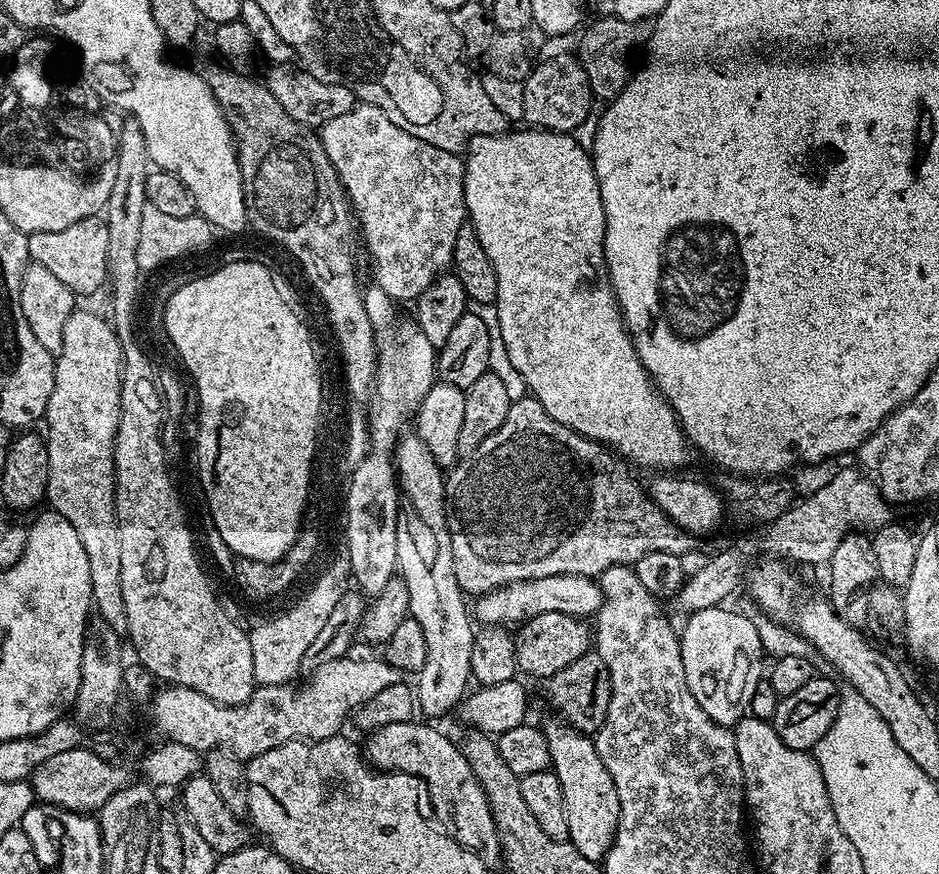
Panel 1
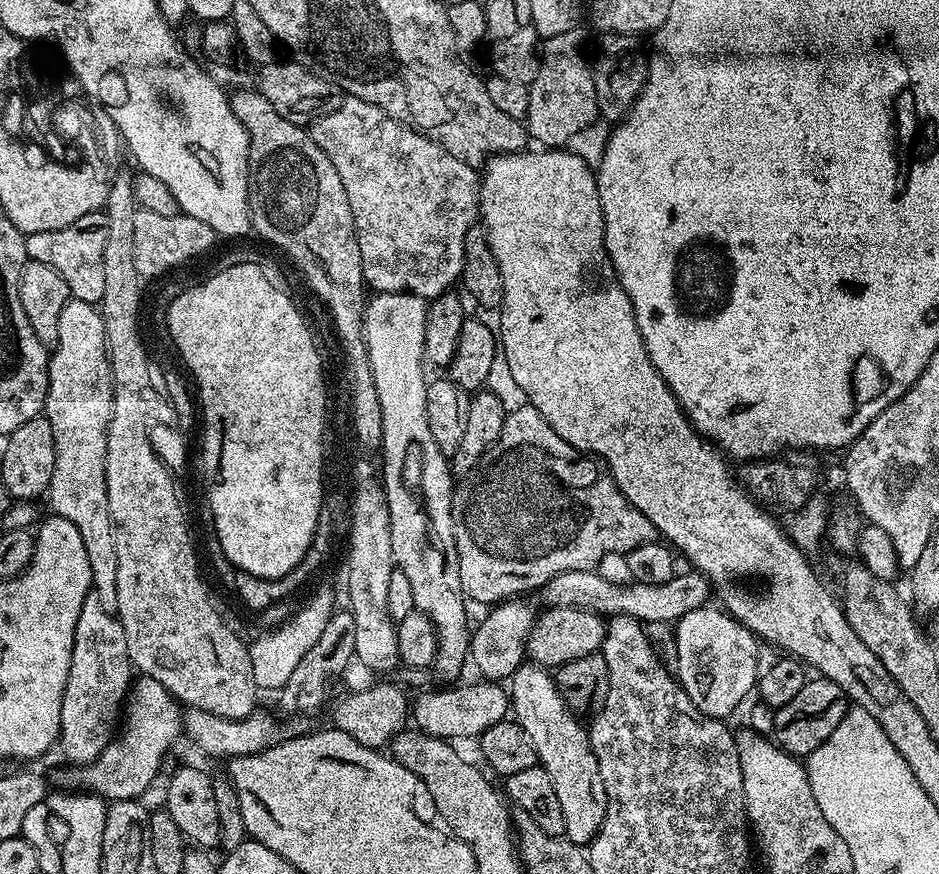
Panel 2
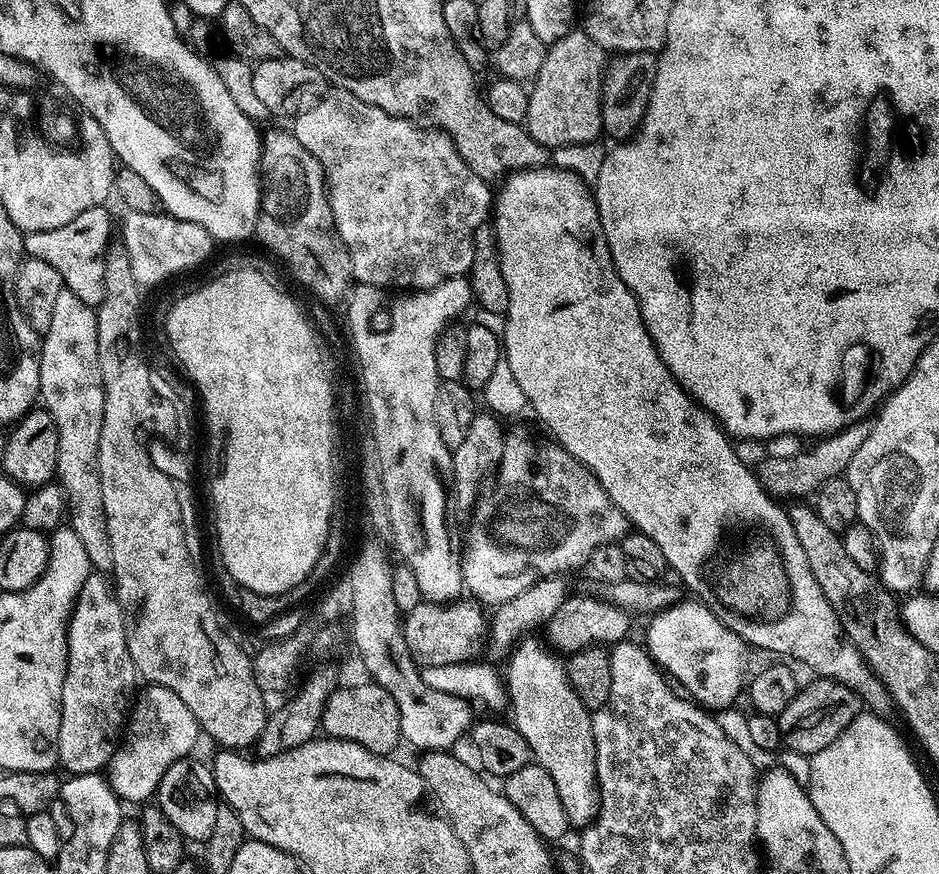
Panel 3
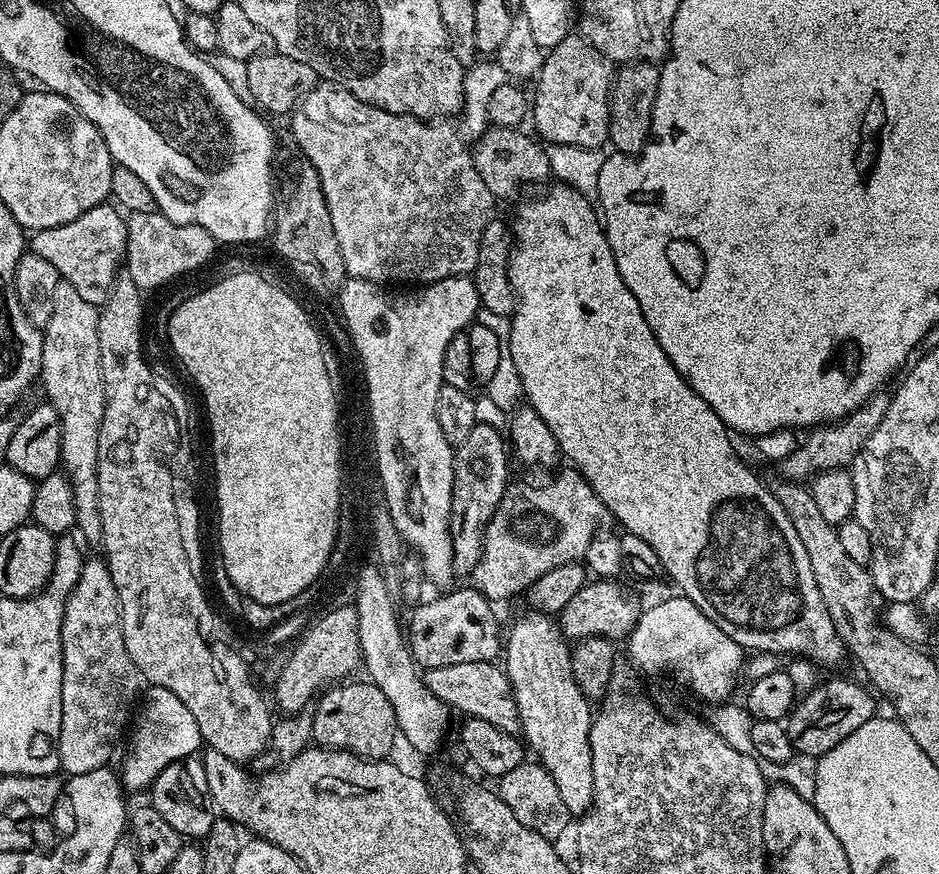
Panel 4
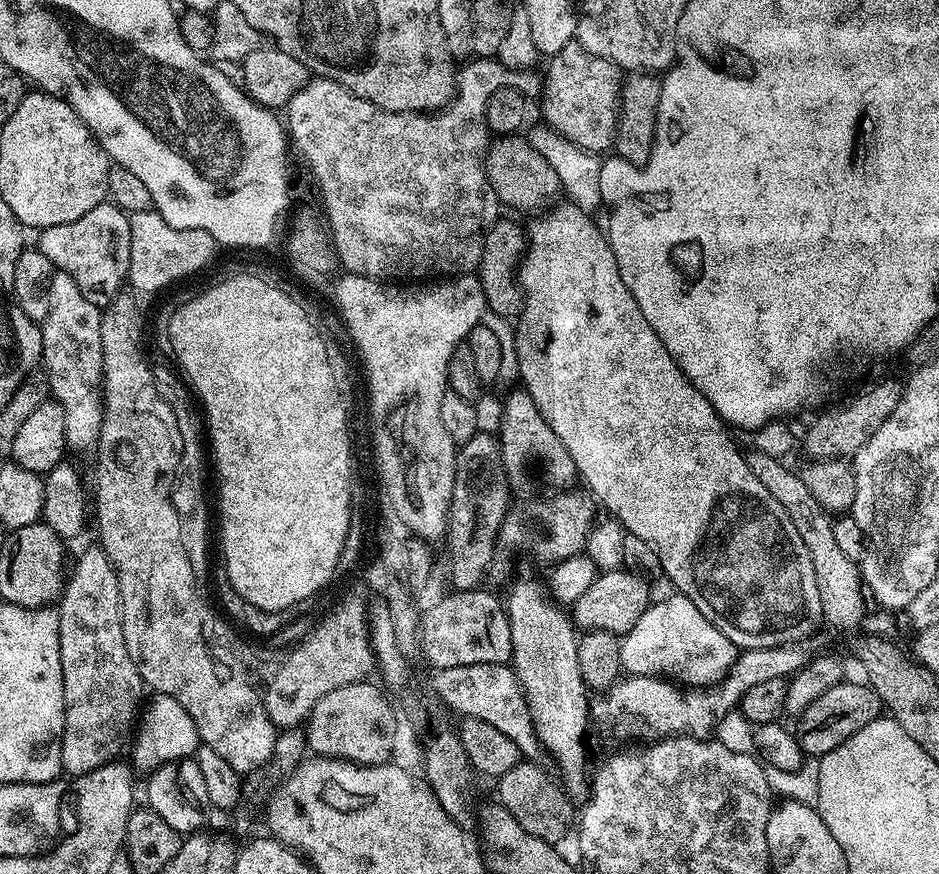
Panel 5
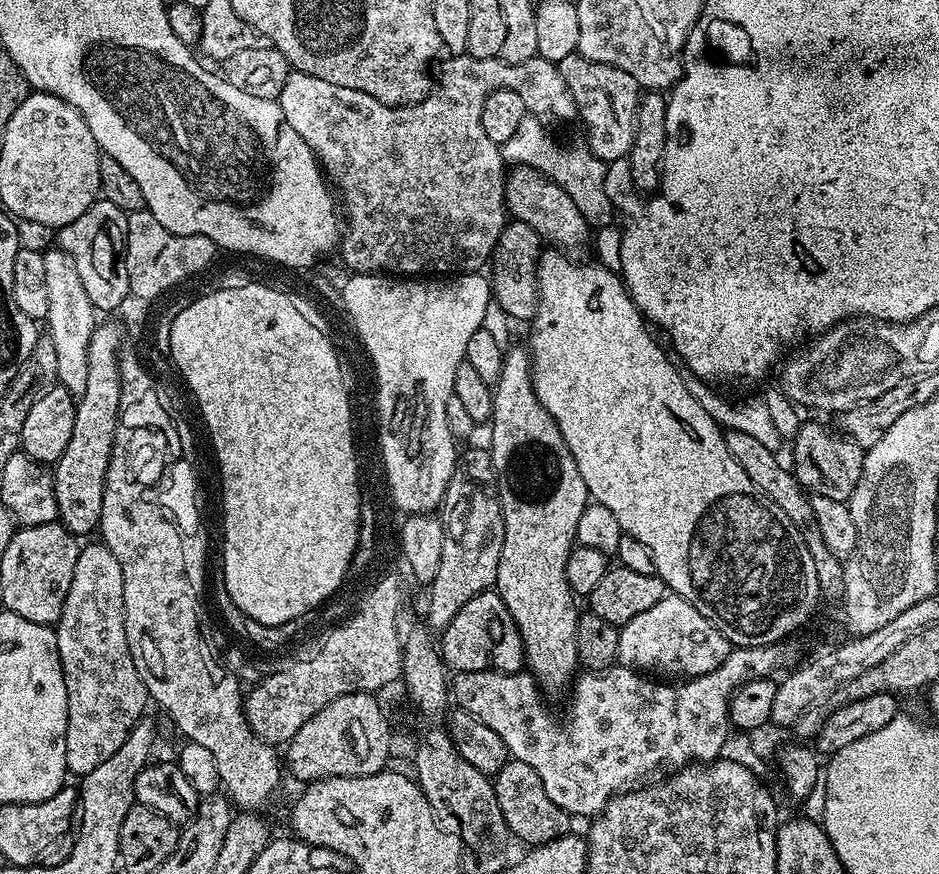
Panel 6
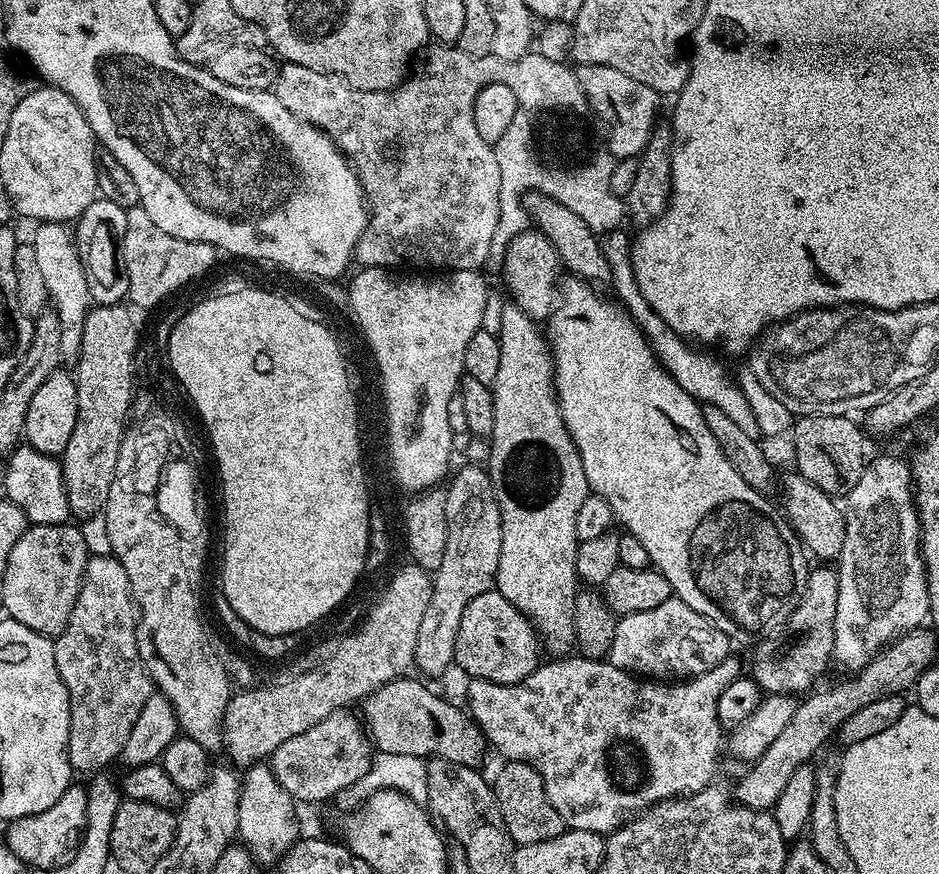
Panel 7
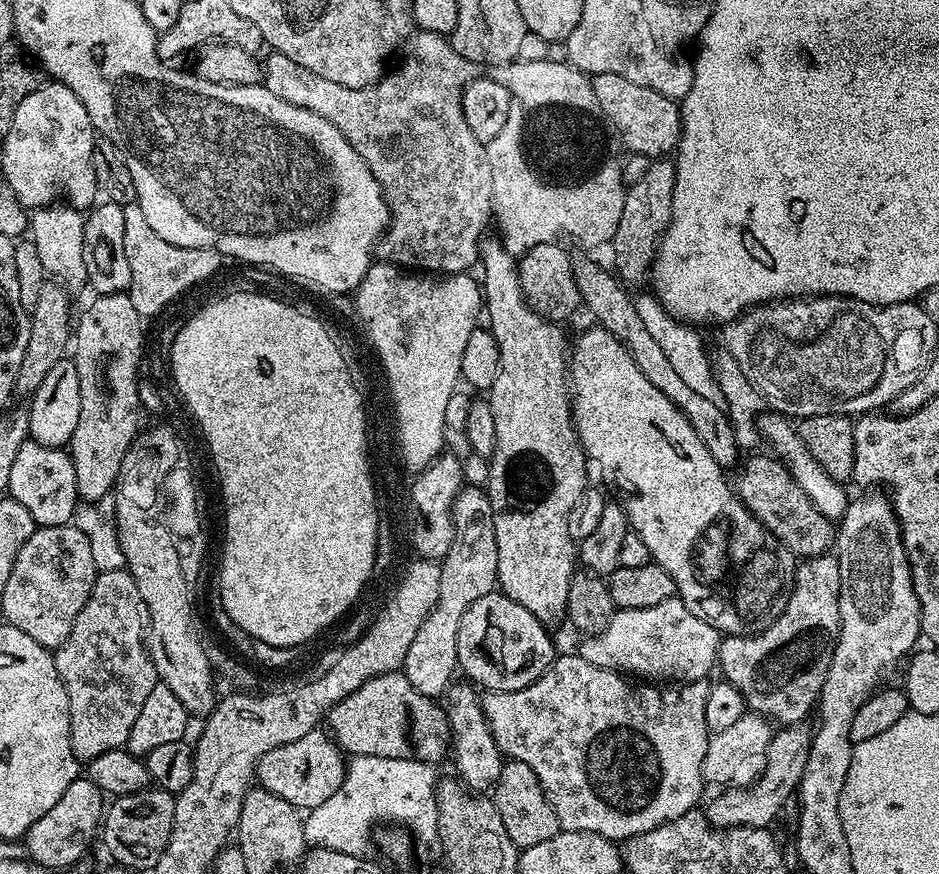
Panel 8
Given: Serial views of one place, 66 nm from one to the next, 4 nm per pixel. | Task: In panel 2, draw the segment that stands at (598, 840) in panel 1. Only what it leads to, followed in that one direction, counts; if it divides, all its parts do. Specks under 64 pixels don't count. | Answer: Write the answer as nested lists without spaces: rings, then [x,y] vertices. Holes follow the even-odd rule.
[[[525,662],[511,678],[511,715],[530,738],[540,767],[550,774],[558,803],[562,805],[564,836],[570,843],[587,846],[600,833],[608,809],[606,782],[598,770],[598,758],[588,740],[588,728],[569,709],[556,688],[553,673],[539,664]]]

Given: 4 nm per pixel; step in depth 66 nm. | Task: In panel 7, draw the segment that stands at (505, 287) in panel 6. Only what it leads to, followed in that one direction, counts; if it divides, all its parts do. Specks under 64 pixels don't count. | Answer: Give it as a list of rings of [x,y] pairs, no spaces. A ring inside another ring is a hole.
[[[538,230],[517,232],[511,239],[508,249],[504,252],[504,284],[508,287],[507,299],[516,304],[518,310],[522,310],[522,314],[526,314],[531,320],[547,321],[558,303],[556,275],[562,272],[560,255]]]

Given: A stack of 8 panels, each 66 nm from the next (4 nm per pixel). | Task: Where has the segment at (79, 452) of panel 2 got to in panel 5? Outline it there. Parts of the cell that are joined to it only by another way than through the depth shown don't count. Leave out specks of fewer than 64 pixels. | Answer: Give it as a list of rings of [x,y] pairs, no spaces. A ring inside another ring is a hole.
[[[56,270],[53,271],[50,282],[50,314],[42,322],[43,367],[48,374],[50,382],[51,399],[56,400],[66,410],[66,442],[68,448],[86,448],[95,445],[100,437],[100,422],[103,418],[102,409],[102,375],[104,363],[102,362],[102,326],[100,325],[101,309],[96,307],[82,290],[78,290],[78,282],[70,278],[70,274]]]

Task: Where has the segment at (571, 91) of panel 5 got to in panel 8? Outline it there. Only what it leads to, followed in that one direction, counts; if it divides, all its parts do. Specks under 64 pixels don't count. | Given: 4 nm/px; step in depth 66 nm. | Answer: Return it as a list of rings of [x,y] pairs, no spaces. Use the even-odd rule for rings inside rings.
[[[598,74],[591,77],[591,92],[591,99],[598,104],[623,147],[625,144],[630,151],[637,152],[640,156],[648,156],[647,158],[664,158],[675,153],[677,146],[680,145],[680,105],[677,101],[671,100],[666,94],[658,94],[658,90],[650,90],[646,86],[629,82],[618,74]]]

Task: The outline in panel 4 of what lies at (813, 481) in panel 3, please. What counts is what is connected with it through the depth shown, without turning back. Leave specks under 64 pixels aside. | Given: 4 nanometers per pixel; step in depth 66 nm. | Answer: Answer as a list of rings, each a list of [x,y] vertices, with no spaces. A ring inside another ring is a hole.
[[[881,390],[862,404],[857,412],[851,412],[843,420],[809,431],[808,441],[804,440],[789,457],[779,461],[778,468],[784,475],[781,477],[788,482],[804,482],[815,476],[817,472],[829,472],[835,468],[847,469],[862,450],[866,438],[870,438],[870,434],[878,430],[878,422],[886,418],[889,399],[889,393]]]

